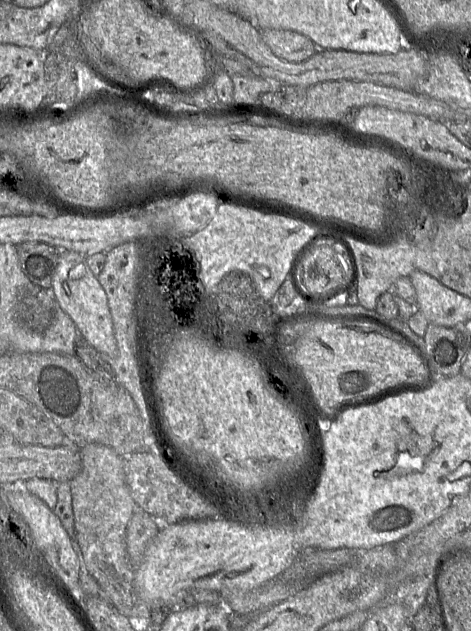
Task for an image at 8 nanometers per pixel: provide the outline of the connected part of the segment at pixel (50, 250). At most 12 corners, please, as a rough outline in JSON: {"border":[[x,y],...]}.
{"border":[[43,242],[16,245],[31,283],[51,289],[60,251]]}

